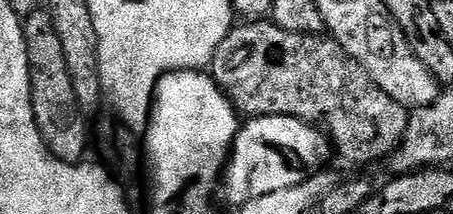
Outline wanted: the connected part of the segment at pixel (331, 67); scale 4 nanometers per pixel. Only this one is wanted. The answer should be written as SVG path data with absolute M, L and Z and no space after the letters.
M253 20L241 25L229 31L211 63L213 81L238 115L249 118L287 116L320 128L327 135L335 154L337 150L338 164L345 170L353 170L349 172L360 171L357 170L360 166L369 166L380 158L388 159L397 149L409 123L410 111L379 89L338 42L320 34L283 32L268 20Z

